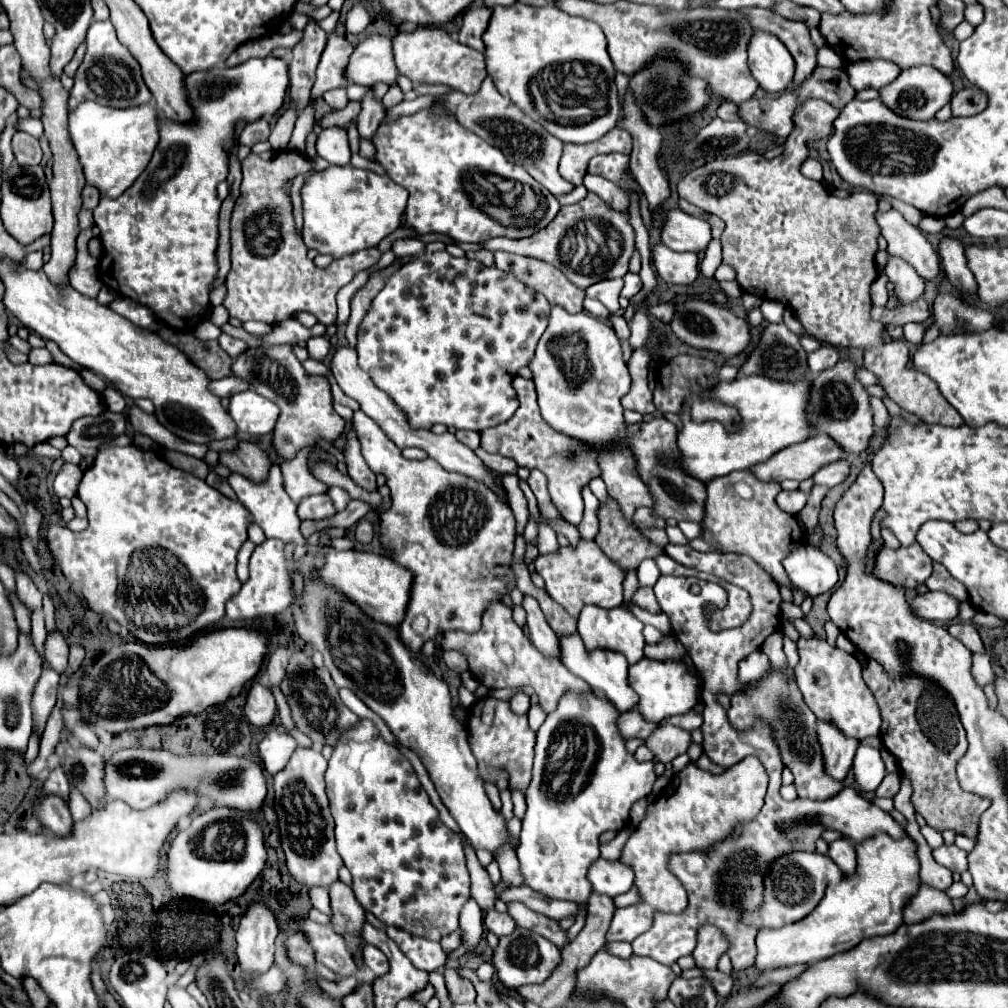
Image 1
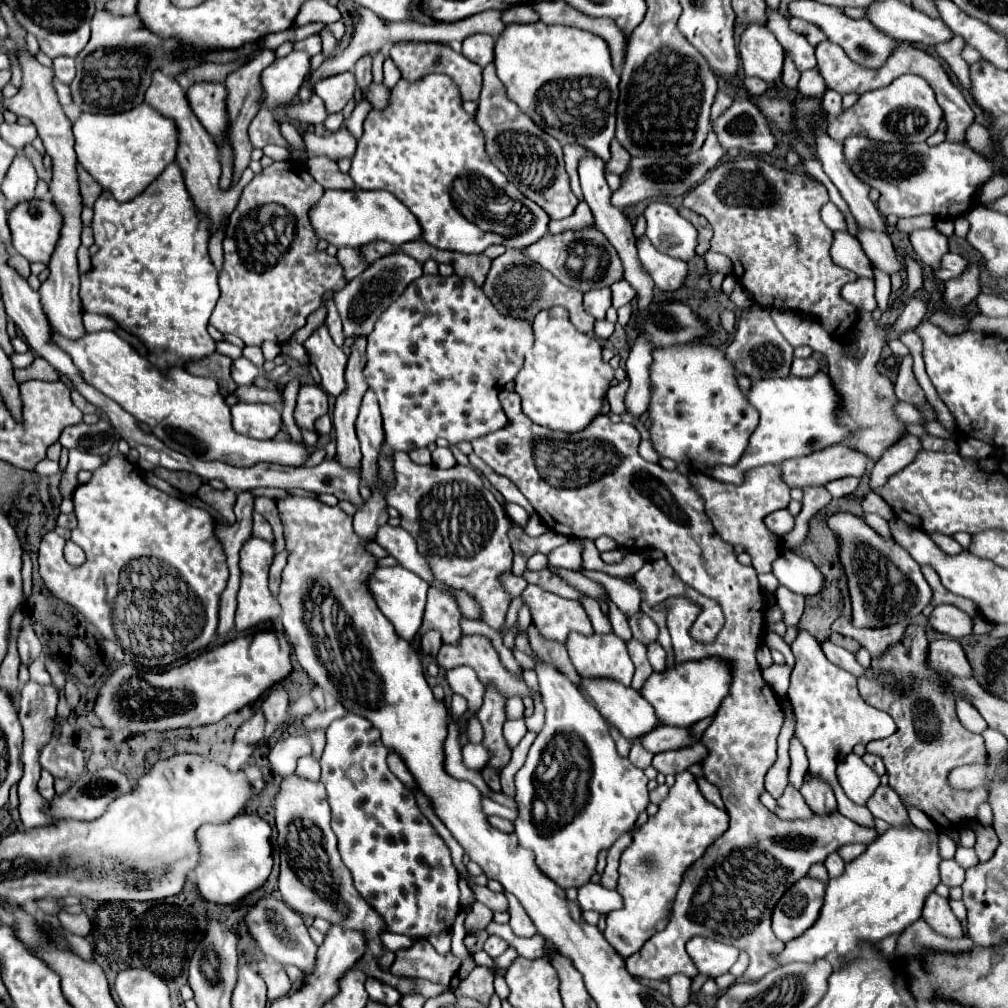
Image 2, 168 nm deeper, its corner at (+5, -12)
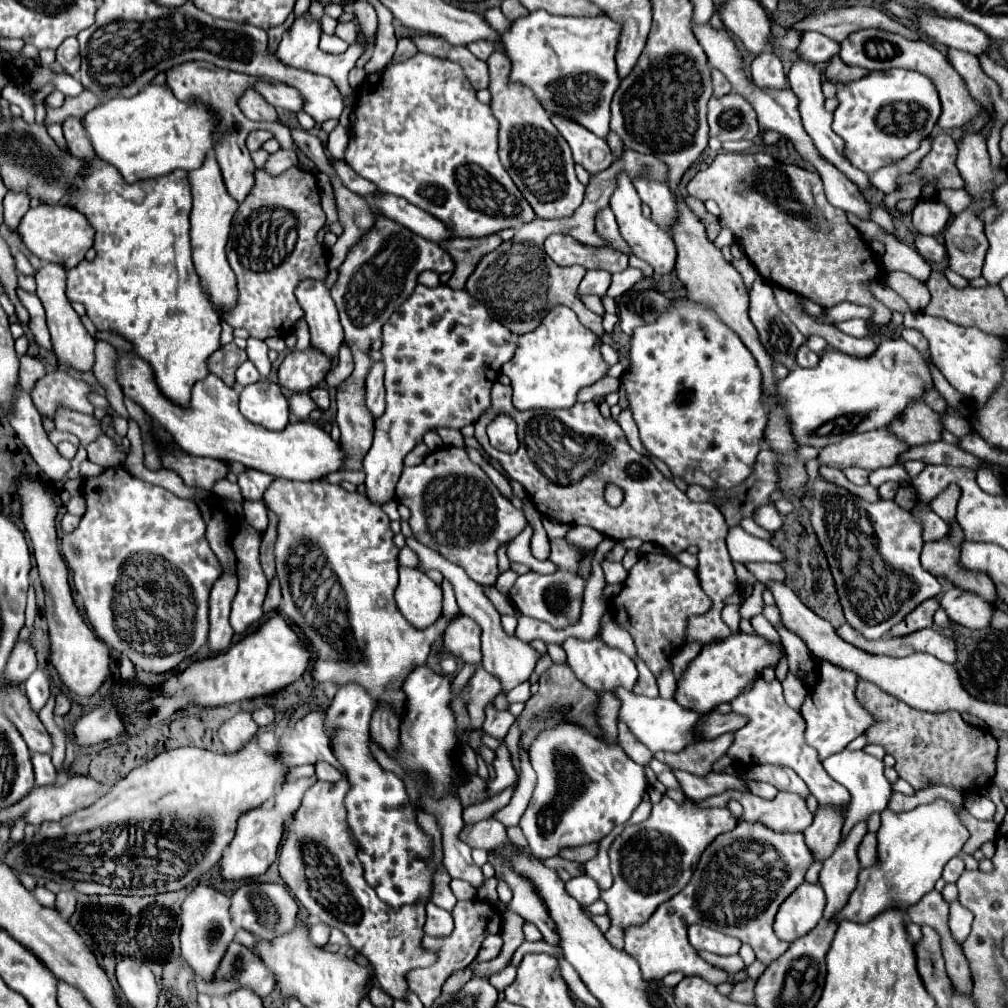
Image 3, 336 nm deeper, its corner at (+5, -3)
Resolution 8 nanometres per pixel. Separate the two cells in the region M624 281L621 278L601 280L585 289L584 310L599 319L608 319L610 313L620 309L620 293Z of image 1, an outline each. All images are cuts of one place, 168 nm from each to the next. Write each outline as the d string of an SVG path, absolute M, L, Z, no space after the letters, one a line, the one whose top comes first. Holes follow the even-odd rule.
M621 278L601 280L585 289L586 297L597 300L609 310L615 313L620 309L620 293L624 281Z
M585 297L583 306L586 313L589 313L589 315L592 315L593 317L607 320L608 316L610 316L609 310L607 310L601 302L594 300L593 298Z

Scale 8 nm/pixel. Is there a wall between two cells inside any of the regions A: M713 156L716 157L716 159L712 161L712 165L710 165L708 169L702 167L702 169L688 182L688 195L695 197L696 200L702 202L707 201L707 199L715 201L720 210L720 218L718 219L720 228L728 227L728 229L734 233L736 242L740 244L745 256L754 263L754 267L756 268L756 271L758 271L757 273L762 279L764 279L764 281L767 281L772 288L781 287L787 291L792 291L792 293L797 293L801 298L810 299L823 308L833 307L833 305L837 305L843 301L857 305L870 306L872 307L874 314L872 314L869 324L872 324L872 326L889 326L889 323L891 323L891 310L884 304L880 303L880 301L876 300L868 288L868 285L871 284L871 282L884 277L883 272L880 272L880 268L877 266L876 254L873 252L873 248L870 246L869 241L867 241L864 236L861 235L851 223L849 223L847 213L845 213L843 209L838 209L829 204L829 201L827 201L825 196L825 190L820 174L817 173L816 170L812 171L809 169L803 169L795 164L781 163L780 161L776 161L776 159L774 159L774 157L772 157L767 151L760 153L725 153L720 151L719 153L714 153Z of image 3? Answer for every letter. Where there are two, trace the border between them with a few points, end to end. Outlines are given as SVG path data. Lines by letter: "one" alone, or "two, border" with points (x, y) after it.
A: one

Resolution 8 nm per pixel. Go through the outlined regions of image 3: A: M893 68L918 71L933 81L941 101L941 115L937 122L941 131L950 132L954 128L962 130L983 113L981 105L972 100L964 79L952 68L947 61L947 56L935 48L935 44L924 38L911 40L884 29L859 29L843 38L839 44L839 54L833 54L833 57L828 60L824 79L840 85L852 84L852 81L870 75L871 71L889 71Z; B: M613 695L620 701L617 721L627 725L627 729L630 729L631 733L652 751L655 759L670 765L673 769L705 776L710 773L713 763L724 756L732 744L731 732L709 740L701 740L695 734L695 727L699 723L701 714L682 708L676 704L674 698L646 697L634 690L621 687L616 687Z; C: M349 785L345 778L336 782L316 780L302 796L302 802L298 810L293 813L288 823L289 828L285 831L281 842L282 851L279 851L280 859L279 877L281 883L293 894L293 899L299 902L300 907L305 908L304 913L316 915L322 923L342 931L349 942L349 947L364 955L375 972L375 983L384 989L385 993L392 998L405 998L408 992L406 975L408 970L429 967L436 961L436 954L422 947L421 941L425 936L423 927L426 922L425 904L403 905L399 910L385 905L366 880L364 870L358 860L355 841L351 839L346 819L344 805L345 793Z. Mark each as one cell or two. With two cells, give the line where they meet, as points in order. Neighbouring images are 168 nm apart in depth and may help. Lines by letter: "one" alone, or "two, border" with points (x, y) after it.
A: two, border (839, 54), (845, 62), (871, 70)
B: two, border (699, 739), (687, 744), (678, 751), (657, 751), (653, 754)
C: one

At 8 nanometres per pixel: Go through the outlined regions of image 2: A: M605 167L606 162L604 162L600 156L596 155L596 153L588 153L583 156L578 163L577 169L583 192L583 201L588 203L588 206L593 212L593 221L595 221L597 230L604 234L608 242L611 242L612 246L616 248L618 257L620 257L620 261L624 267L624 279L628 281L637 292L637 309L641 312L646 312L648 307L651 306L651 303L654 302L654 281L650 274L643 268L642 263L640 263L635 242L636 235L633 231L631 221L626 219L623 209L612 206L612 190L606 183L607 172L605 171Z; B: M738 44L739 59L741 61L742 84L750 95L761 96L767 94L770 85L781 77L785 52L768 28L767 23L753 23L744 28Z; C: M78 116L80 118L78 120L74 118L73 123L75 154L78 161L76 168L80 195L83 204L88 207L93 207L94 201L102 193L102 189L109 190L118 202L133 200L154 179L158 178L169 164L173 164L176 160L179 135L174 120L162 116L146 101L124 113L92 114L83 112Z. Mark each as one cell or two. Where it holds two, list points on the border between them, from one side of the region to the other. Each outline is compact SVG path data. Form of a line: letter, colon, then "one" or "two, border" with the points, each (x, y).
A: one
B: two, border (742, 76), (757, 76), (769, 85)
C: two, border (77, 162), (91, 175), (103, 188)

